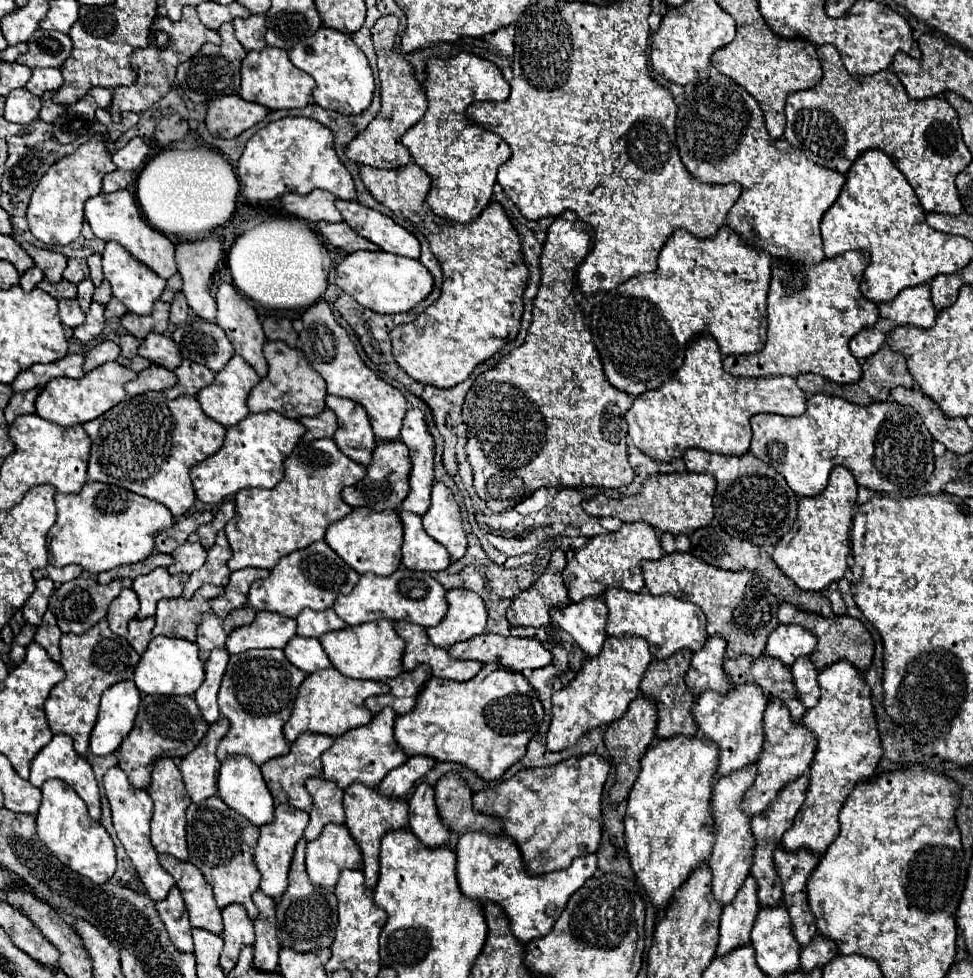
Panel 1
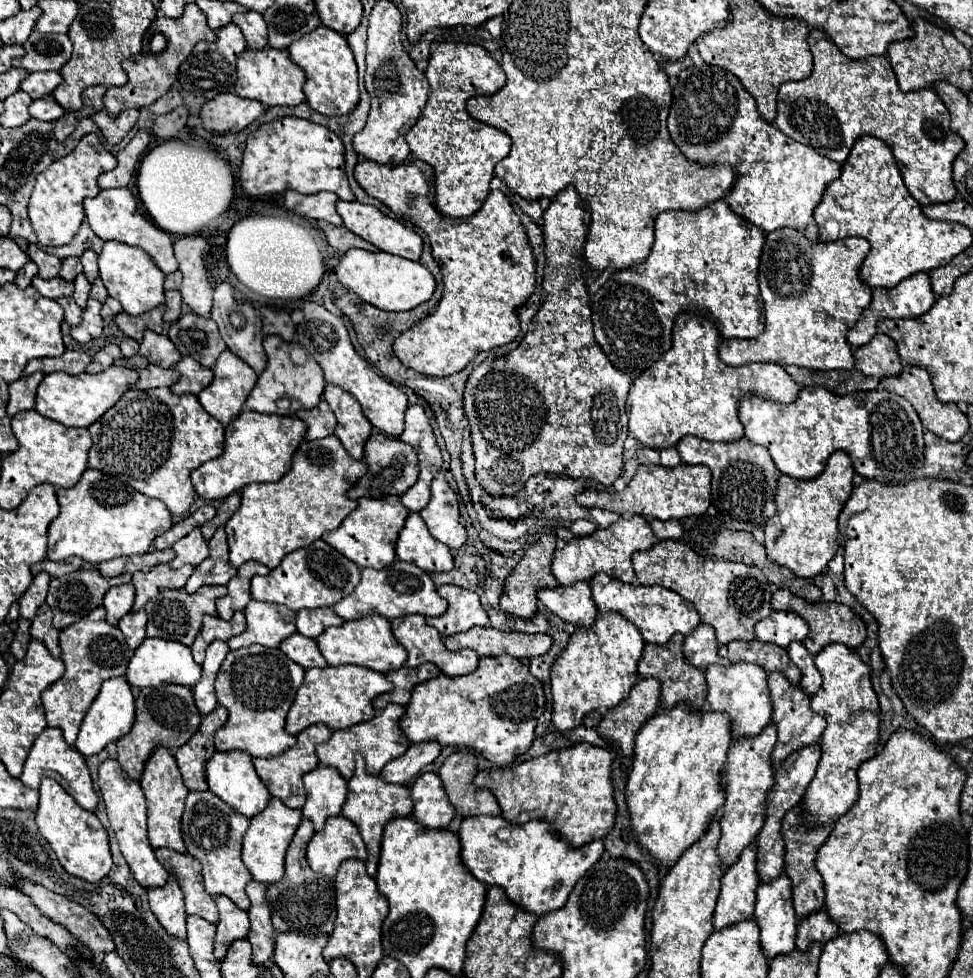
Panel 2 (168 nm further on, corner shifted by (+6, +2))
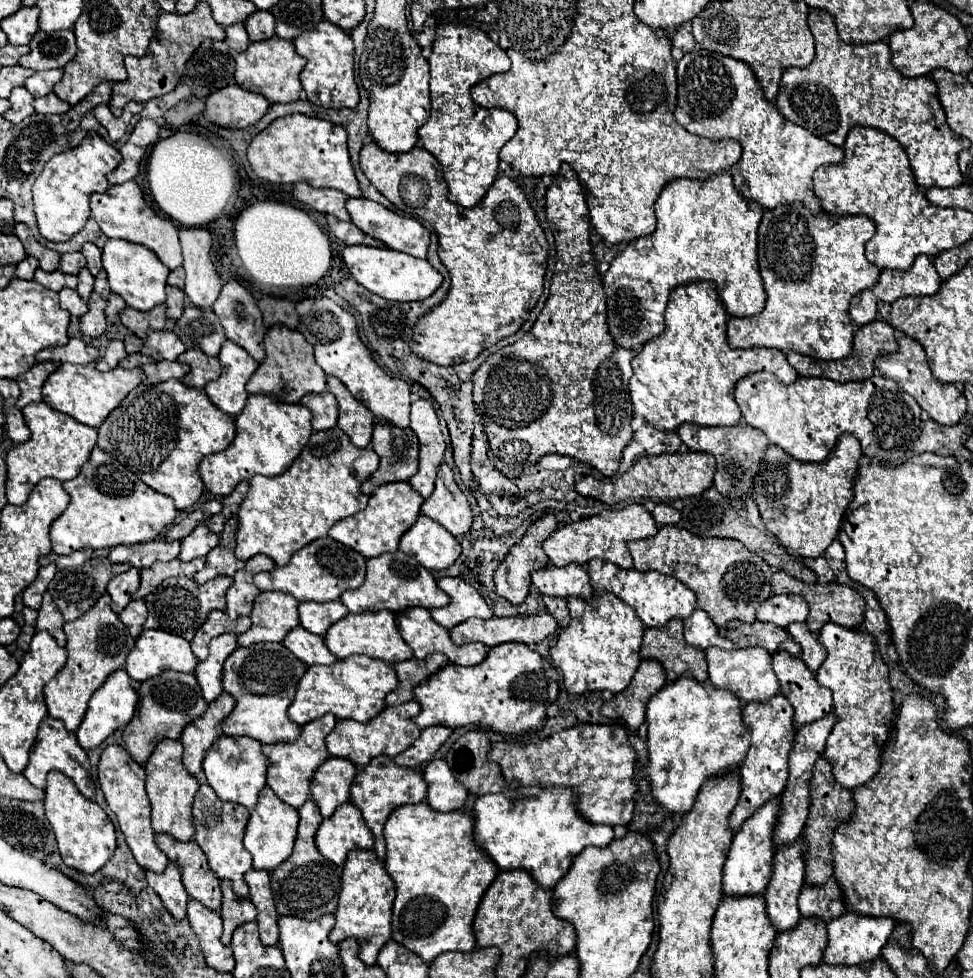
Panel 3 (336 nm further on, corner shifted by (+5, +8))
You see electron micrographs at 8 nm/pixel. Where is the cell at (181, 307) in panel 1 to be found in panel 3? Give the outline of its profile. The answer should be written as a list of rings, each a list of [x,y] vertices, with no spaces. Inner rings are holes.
[[[167,286],[167,302],[165,304],[167,304],[167,318],[177,320],[183,314],[183,308],[185,308],[185,294],[183,294],[183,290]]]

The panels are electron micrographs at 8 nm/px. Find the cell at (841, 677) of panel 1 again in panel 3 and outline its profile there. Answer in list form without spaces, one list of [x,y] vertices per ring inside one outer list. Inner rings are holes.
[[[827,622],[819,632],[819,642],[827,648],[827,658],[817,670],[817,682],[833,692],[833,712],[837,714],[837,724],[827,738],[825,758],[833,764],[835,780],[853,790],[877,774],[881,752],[891,740],[891,716],[895,716],[895,708],[889,668],[873,636],[867,632],[847,630],[835,622]]]

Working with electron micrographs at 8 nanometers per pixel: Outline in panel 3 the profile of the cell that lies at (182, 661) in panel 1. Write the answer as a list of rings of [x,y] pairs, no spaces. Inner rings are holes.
[[[143,630],[127,656],[125,670],[133,680],[143,682],[165,670],[195,672],[197,662],[185,638],[163,630]]]

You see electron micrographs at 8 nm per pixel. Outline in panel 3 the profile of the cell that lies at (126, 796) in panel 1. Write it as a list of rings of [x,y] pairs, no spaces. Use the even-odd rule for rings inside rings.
[[[107,746],[99,758],[99,768],[97,768],[97,780],[99,786],[105,794],[105,800],[109,804],[109,808],[113,810],[113,814],[119,820],[121,832],[127,838],[127,844],[137,860],[137,864],[145,870],[153,870],[153,872],[161,872],[167,866],[167,856],[165,852],[161,852],[161,848],[157,848],[153,836],[153,828],[151,828],[151,806],[149,806],[149,798],[145,792],[145,768],[141,764],[137,764],[129,752],[123,746]]]

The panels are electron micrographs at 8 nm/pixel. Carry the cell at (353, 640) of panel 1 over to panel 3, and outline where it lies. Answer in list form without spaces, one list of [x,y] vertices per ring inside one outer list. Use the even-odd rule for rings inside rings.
[[[389,610],[365,612],[365,614],[347,614],[343,620],[335,622],[327,630],[325,644],[337,658],[347,658],[353,654],[365,654],[371,658],[385,660],[389,664],[413,658],[413,650],[405,644],[405,640],[401,640],[401,634],[397,632],[397,618]]]

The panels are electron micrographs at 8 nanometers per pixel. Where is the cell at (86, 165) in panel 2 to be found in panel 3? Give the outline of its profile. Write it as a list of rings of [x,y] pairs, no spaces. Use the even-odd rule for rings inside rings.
[[[89,132],[77,148],[53,156],[33,184],[35,214],[37,214],[37,226],[41,236],[51,242],[65,242],[73,238],[89,220],[91,194],[107,192],[109,188],[107,174],[113,172],[121,160],[123,158],[119,150],[107,144],[95,132]]]

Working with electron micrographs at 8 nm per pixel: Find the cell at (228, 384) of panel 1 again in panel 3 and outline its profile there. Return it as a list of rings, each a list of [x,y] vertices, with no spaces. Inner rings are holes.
[[[225,340],[219,352],[219,360],[223,366],[221,376],[209,382],[205,386],[205,392],[217,408],[221,408],[223,412],[235,418],[237,414],[241,414],[249,398],[245,384],[259,364],[241,346],[233,344],[231,340]]]

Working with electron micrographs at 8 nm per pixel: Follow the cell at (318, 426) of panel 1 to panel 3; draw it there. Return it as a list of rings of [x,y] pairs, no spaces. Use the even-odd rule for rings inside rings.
[[[331,392],[303,396],[301,404],[313,414],[313,430],[329,430],[337,424],[337,400]]]

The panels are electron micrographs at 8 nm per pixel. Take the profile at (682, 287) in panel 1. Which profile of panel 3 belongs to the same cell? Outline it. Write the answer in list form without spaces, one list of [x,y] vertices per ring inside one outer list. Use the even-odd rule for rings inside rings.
[[[719,172],[707,180],[671,180],[661,190],[655,202],[655,214],[655,232],[641,236],[639,240],[631,240],[627,248],[619,252],[619,256],[611,262],[611,268],[603,276],[603,288],[607,292],[609,330],[621,348],[639,352],[647,340],[663,332],[663,312],[669,300],[669,292],[677,288],[677,284],[695,280],[715,282],[729,316],[753,316],[763,310],[767,294],[757,264],[757,228],[763,216],[763,208],[753,200],[743,200],[743,196],[735,190],[729,172]]]

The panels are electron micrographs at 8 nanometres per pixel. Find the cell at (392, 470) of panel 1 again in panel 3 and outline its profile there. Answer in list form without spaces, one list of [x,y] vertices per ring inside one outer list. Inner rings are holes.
[[[389,422],[377,424],[371,446],[379,454],[381,462],[377,472],[361,488],[367,496],[371,496],[381,484],[407,482],[417,472],[419,442],[411,428],[397,428]]]

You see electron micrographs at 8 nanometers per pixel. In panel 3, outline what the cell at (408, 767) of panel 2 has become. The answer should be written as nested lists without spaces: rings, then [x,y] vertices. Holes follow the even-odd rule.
[[[429,726],[421,732],[421,736],[409,746],[409,750],[395,756],[395,762],[399,766],[417,768],[433,758],[433,754],[445,744],[445,740],[451,736],[451,728],[445,726]]]

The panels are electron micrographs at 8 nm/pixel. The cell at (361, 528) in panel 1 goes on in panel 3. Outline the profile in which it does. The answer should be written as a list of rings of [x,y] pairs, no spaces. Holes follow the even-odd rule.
[[[391,482],[391,484],[383,484],[379,486],[371,498],[365,510],[357,512],[355,516],[349,516],[341,522],[337,522],[331,530],[329,536],[353,550],[357,550],[359,554],[363,554],[365,558],[375,558],[383,552],[395,552],[399,548],[399,540],[401,536],[415,524],[415,520],[419,518],[419,508],[423,504],[423,496],[419,492],[415,492],[409,482]]]

